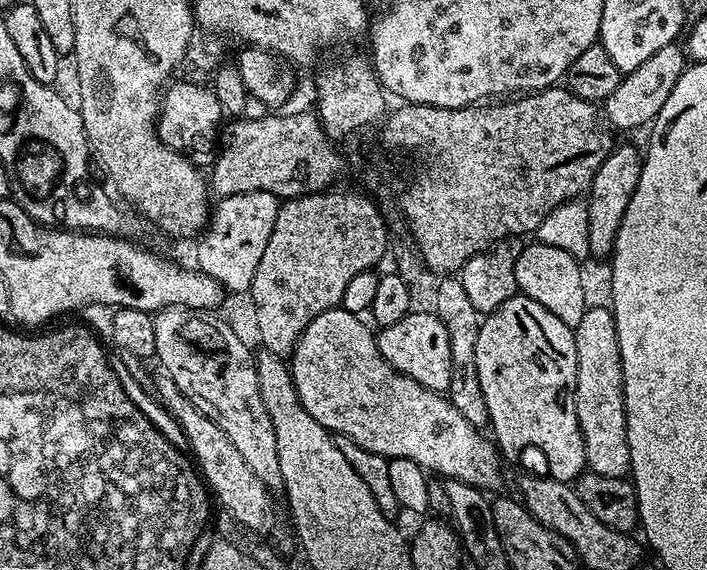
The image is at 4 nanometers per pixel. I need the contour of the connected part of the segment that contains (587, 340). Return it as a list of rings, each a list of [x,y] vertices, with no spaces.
[[[590,306],[574,331],[578,354],[576,413],[586,450],[587,471],[602,478],[625,478],[632,471],[630,442],[626,438],[622,354],[618,350],[618,330],[611,307]]]

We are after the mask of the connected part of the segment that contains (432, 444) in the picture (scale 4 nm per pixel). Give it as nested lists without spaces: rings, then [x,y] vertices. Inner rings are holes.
[[[339,306],[326,310],[312,319],[292,349],[292,384],[296,387],[300,405],[308,411],[310,418],[336,436],[350,438],[374,454],[389,458],[410,458],[410,462],[418,462],[421,468],[447,481],[466,482],[481,490],[498,487],[502,456],[497,445],[481,429],[466,422],[466,418],[454,410],[447,395],[432,392],[409,376],[396,372],[394,366],[382,358],[373,329],[360,320],[363,319],[357,313],[348,312]]]

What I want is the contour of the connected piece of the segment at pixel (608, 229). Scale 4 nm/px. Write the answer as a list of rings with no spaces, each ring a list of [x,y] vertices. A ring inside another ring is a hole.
[[[617,143],[609,151],[602,166],[594,174],[592,187],[586,193],[586,207],[589,216],[589,250],[593,257],[611,257],[612,248],[616,244],[616,235],[622,226],[622,218],[626,214],[626,206],[630,206],[630,198],[634,198],[634,190],[638,186],[638,178],[642,174],[644,157],[641,149],[632,144]]]

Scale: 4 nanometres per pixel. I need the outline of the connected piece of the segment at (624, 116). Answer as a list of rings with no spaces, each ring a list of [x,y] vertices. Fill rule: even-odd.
[[[673,42],[666,45],[658,54],[646,58],[638,70],[627,73],[619,82],[614,90],[602,101],[602,116],[609,125],[613,124],[616,128],[628,132],[631,128],[640,128],[651,125],[656,115],[666,106],[666,98],[674,90],[678,78],[684,72],[686,67],[686,52],[683,47],[679,48],[679,43]]]

